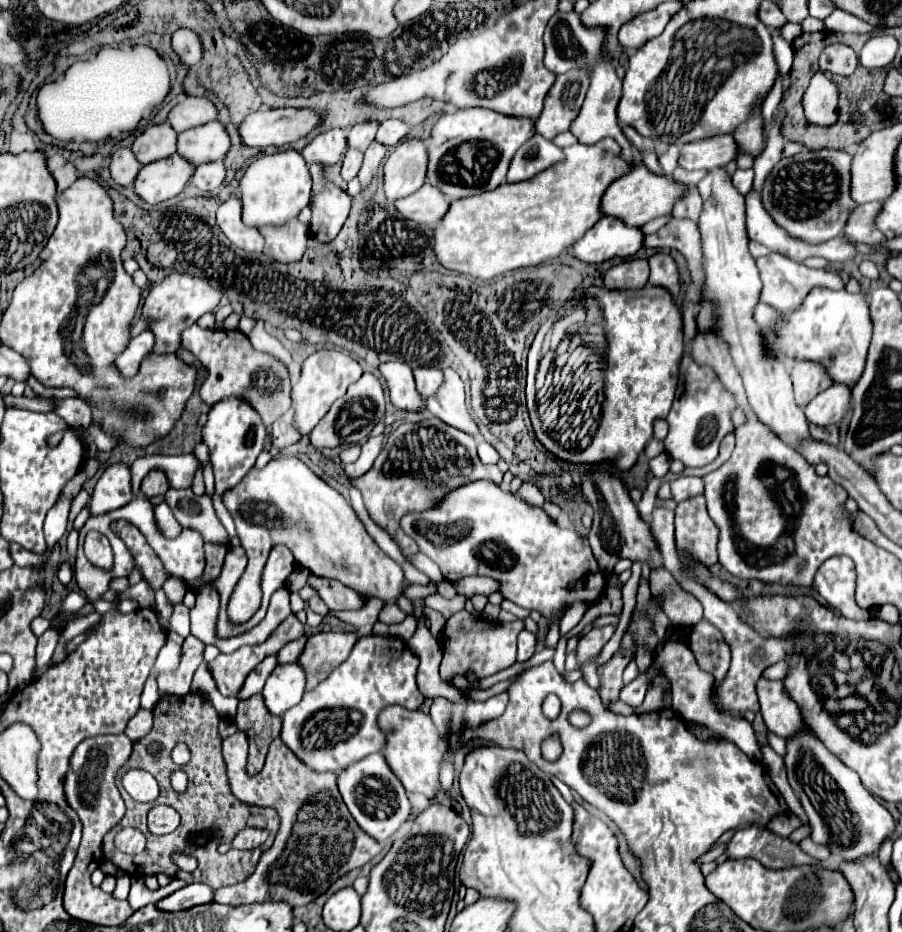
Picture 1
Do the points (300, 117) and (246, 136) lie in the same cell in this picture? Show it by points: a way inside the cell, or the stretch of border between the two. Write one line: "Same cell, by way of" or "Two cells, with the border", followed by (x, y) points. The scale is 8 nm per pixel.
Same cell, by way of (273, 129)

